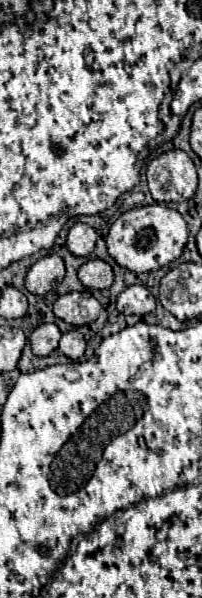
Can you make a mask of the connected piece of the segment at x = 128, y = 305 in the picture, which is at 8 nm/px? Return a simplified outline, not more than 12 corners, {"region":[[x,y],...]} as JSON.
{"region":[[141,284],[119,294],[125,316],[155,312],[155,296]]}

